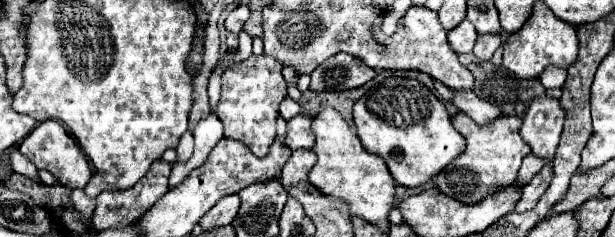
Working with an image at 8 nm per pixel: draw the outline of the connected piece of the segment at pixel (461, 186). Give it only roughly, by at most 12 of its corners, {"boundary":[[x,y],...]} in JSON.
{"boundary":[[458,112],[466,148],[434,184],[476,204],[516,180],[530,150],[520,118],[480,126]]}

